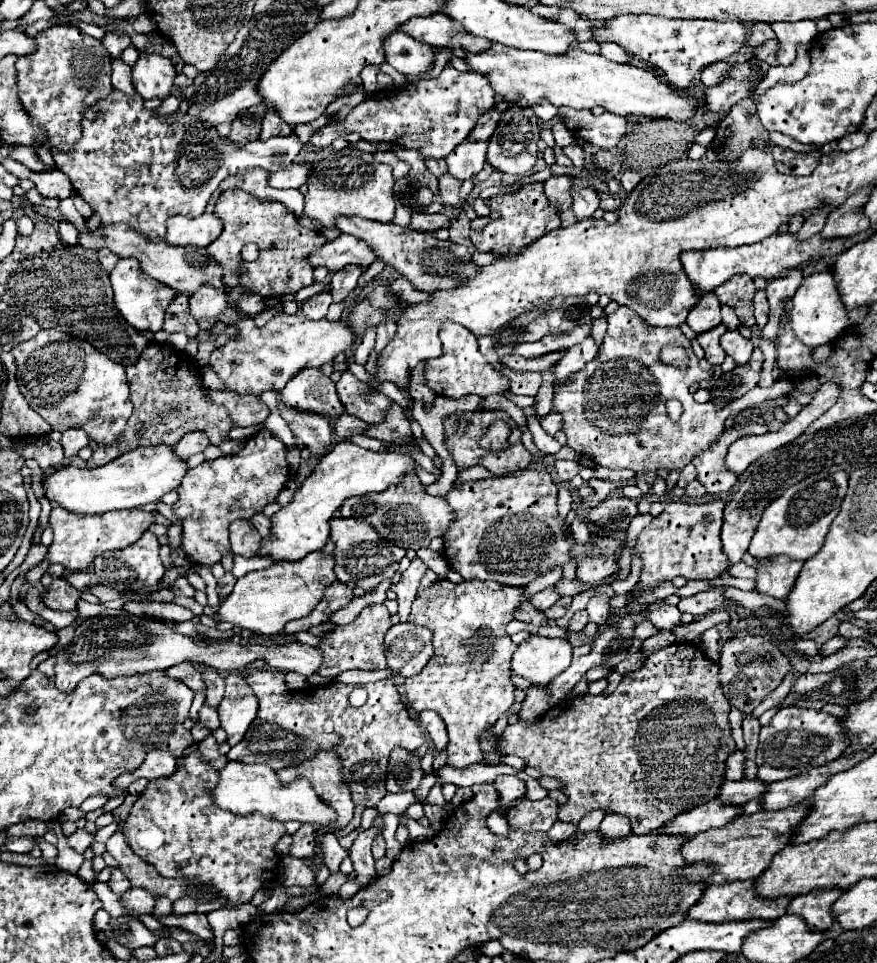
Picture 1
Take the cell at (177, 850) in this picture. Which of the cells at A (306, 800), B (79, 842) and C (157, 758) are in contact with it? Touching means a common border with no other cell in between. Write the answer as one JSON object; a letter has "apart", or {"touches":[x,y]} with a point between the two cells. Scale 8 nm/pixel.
{"A":{"touches":[236,813]},"B":"apart","C":{"touches":[164,777]}}

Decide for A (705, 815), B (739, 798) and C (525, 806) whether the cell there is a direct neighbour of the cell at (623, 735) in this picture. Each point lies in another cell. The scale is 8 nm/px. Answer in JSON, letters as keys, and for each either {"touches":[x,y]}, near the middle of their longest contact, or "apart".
{"A":{"touches":[685,812]},"B":{"touches":[720,788]},"C":{"touches":[557,813]}}

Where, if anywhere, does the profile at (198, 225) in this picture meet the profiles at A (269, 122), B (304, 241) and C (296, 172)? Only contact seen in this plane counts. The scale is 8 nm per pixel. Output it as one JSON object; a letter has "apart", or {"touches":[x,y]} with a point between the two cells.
{"A":"apart","B":{"touches":[221,230]},"C":"apart"}

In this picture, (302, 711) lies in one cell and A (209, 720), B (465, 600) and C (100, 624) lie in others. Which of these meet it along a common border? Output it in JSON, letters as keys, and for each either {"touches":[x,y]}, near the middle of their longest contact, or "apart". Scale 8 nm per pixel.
{"A":"apart","B":{"touches":[404,702]},"C":{"touches":[276,669]}}

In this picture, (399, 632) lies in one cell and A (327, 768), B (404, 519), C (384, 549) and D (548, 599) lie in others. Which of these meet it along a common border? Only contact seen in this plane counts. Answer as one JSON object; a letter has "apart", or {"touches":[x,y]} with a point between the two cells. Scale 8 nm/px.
{"A":"apart","B":"apart","C":"apart","D":"apart"}

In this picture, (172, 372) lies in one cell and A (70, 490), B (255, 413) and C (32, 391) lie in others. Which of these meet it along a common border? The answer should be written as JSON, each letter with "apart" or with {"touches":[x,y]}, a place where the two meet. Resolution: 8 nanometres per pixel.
{"A":{"touches":[129,451]},"B":{"touches":[222,405]},"C":{"touches":[131,412]}}

